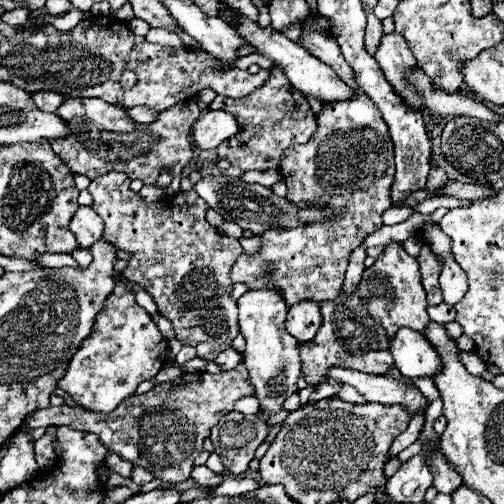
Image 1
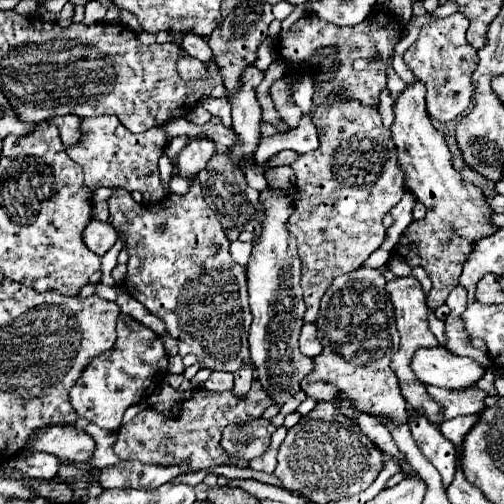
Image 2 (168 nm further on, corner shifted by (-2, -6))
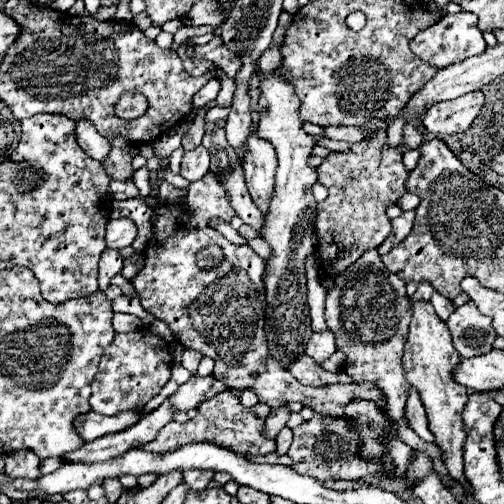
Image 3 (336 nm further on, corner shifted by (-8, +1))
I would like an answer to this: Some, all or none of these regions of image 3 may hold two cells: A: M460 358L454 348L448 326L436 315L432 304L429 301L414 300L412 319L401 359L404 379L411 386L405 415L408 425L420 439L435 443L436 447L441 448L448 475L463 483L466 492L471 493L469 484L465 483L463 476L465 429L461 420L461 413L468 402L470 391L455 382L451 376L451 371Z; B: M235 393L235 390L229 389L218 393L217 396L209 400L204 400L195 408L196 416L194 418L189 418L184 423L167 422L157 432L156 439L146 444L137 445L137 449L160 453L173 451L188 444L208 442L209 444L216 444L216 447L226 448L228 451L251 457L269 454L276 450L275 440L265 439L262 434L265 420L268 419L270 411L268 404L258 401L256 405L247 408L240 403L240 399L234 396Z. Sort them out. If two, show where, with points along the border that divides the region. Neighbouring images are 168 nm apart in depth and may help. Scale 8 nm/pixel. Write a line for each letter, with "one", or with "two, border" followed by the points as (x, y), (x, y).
A: two, border (411, 388), (419, 396), (426, 415), (427, 427), (433, 435), (435, 442)
B: one

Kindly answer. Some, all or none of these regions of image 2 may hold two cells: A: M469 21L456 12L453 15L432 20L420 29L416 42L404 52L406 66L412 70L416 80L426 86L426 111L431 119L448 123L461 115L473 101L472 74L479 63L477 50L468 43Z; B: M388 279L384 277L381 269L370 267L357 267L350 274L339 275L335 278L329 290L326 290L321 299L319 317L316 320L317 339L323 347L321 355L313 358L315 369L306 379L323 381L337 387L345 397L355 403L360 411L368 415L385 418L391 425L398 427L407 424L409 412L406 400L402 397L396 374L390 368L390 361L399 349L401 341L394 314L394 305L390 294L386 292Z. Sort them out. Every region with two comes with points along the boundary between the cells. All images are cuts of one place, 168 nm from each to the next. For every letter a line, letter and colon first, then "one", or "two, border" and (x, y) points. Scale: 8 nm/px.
A: one
B: one

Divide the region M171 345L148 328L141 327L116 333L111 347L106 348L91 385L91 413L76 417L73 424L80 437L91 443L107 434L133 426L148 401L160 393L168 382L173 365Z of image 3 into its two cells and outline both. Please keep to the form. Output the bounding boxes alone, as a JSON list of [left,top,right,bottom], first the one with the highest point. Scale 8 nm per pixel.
[[89,327,173,416],[73,405,143,443]]

